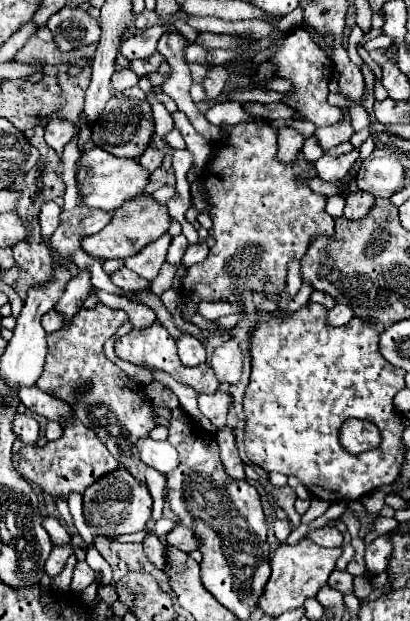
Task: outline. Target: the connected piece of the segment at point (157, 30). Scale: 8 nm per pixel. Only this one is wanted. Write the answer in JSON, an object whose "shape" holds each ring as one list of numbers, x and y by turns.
{"shape":[[151,26,131,38,127,38,121,44,121,54,127,60,135,60,135,58,149,58,151,54,157,52,157,40,163,32,179,32,175,26]]}

